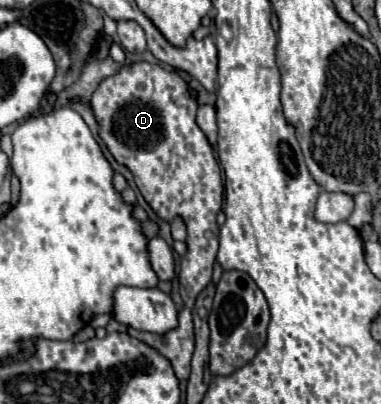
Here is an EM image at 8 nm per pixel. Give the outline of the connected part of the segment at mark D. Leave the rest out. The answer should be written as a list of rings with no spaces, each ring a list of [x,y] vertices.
[[[139,61],[125,65],[117,75],[103,79],[91,95],[91,107],[99,123],[101,139],[109,147],[111,155],[131,169],[139,191],[153,211],[167,221],[181,215],[187,223],[189,249],[179,261],[179,295],[185,303],[179,311],[179,327],[165,335],[129,329],[133,337],[153,345],[159,353],[169,357],[179,381],[187,381],[195,349],[191,307],[199,291],[211,281],[213,275],[219,245],[219,227],[215,217],[223,201],[219,163],[215,161],[205,133],[195,123],[195,93],[187,89],[185,81],[177,73],[147,61]]]

